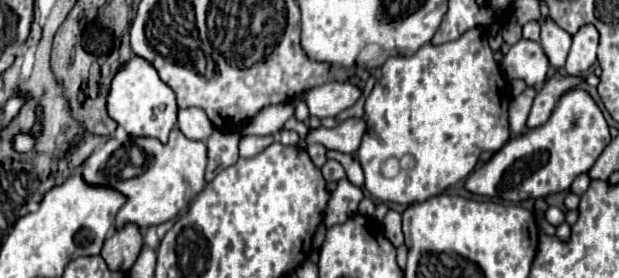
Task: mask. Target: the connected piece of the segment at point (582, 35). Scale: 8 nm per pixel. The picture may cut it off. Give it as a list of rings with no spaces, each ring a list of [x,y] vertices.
[[[582,25],[582,29],[572,35],[572,47],[564,65],[568,75],[580,75],[592,67],[592,63],[596,61],[598,37],[600,35],[594,25]]]

